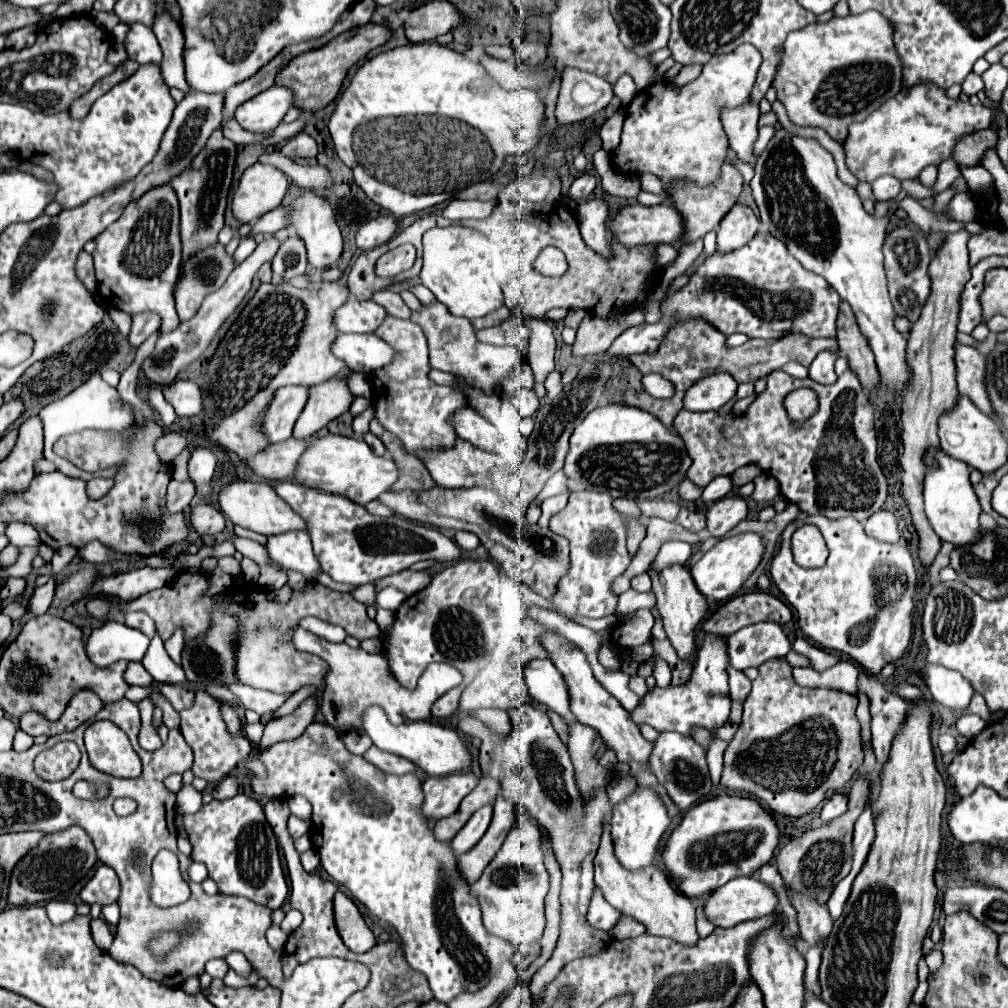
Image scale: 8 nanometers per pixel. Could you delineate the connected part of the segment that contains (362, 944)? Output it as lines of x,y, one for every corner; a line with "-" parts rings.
340,890
334,896
334,920
336,920
336,928
342,942
352,952
362,954
362,952
368,952
376,944
376,936
366,926
356,904

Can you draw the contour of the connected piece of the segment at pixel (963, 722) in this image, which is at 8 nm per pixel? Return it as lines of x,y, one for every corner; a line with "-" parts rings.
964,714
964,716
958,718
958,722
956,722
956,730
958,730
962,736
966,736
966,738
974,738
984,726
986,726
986,722
984,722
980,716
976,716
976,714

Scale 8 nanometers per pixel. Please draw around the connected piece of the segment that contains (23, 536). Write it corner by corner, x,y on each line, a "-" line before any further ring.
10,522
6,528
6,536
18,548
20,546
40,546
40,536
38,536
36,528
32,528
30,524
24,524
24,522

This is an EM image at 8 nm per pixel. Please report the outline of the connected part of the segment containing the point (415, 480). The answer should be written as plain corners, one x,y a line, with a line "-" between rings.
378,420
370,422
370,430
384,442
384,446
388,448
392,460
396,460
396,464
400,468
400,478
392,486
394,492
400,492
400,490
422,492
422,490
428,490
428,488
436,486
432,476
428,474
426,466
420,460
416,460
414,454
406,452
404,444
400,444
398,436
392,436
392,432
388,432

